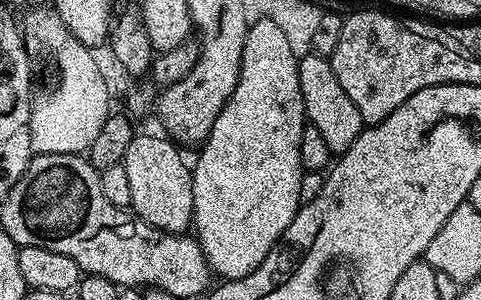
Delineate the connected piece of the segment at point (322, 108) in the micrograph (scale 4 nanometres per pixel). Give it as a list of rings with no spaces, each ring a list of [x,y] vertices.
[[[312,51],[306,52],[306,57],[302,56],[297,63],[297,74],[299,75],[299,87],[303,91],[303,103],[305,104],[305,116],[308,124],[314,125],[319,130],[319,135],[323,135],[323,143],[327,143],[330,154],[340,155],[359,139],[362,129],[366,128],[367,122],[359,115],[359,107],[351,103],[347,91],[339,87],[339,79],[335,79],[332,60],[328,56]]]

